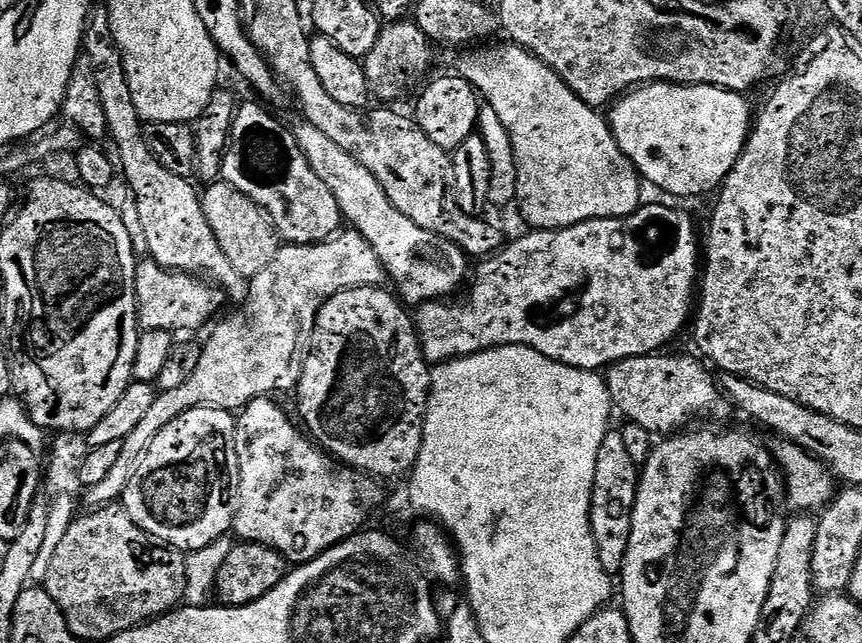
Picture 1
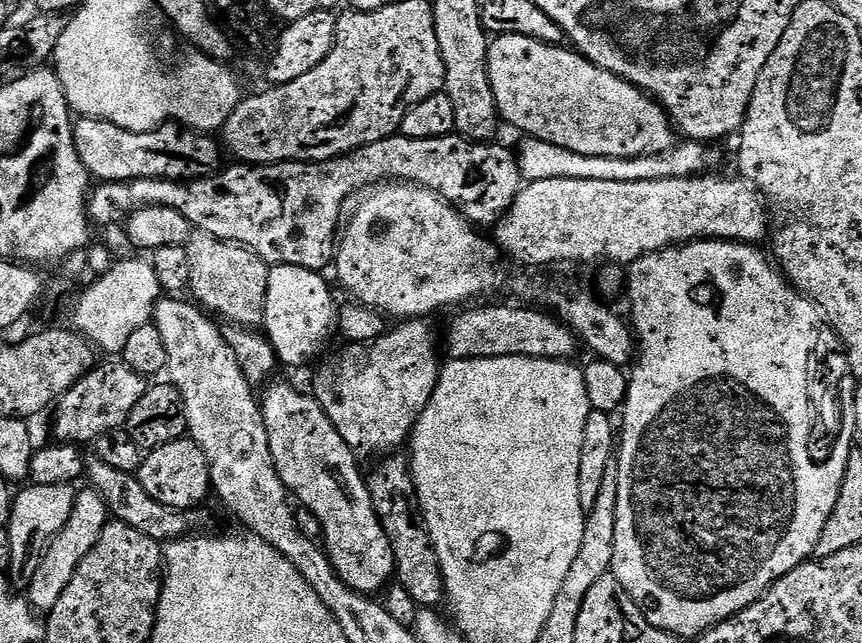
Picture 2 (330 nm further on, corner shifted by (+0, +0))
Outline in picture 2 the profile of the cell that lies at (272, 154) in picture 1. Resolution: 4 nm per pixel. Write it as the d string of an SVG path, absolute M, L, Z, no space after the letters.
M80 118L75 121L72 137L74 138L74 146L78 150L78 158L82 162L82 166L86 166L89 177L96 182L107 182L109 184L116 184L119 180L179 180L187 182L190 180L198 180L202 176L213 175L221 167L220 152L222 156L222 148L219 143L212 141L211 135L202 132L193 132L190 128L185 128L175 122L163 124L161 128L155 128L149 132L131 132L130 130L122 130L122 126L114 126L114 122L106 122L105 120L90 120L87 118Z

